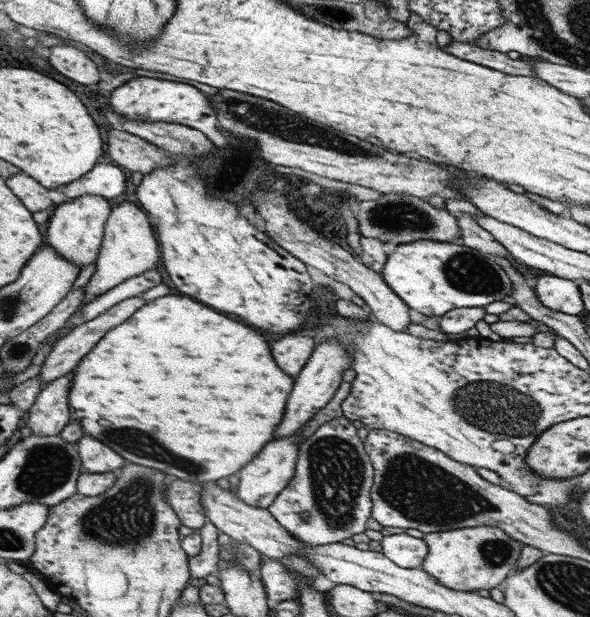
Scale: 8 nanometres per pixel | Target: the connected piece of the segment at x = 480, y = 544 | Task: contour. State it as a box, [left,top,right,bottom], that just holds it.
[420,525,521,591]

